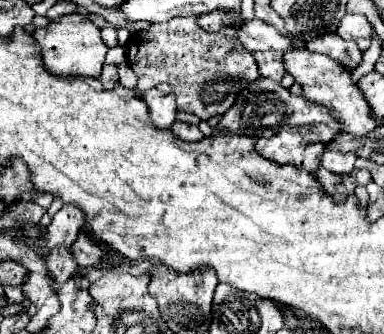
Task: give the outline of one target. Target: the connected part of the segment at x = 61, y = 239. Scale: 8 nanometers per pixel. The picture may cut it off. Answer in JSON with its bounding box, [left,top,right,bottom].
[47,205,85,249]

